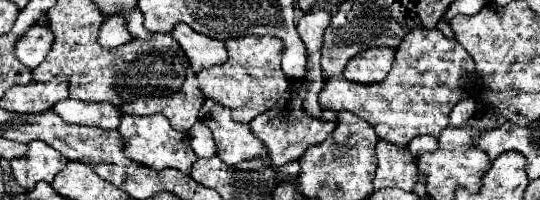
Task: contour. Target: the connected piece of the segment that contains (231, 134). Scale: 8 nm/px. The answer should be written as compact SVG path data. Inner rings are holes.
M205 101L200 108L200 119L212 131L218 157L226 161L226 165L238 165L244 159L262 157L266 161L266 149L260 139L254 137L250 125L242 125L228 115L229 108L213 102Z

